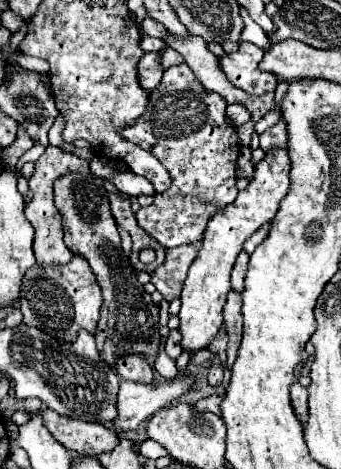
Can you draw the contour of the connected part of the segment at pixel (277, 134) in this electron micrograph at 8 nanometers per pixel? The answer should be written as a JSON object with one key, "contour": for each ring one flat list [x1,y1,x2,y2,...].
{"contour":[[281,118,273,128,265,130,261,134,261,148,263,152,269,152,273,148,285,148,287,146,287,140,289,140,289,134,287,134,287,124,285,120]]}

